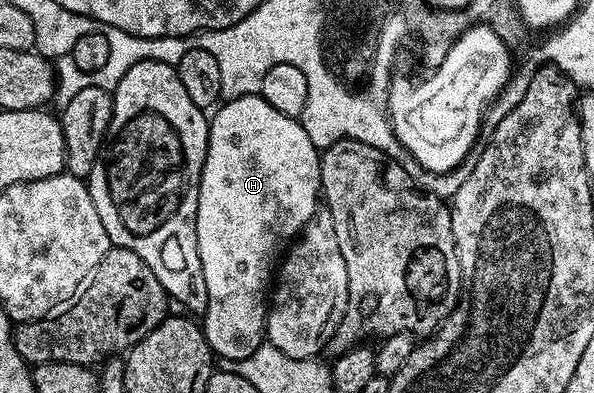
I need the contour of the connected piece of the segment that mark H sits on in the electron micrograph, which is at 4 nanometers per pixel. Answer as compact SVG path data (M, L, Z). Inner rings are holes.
M248 94L222 101L212 111L209 118L209 147L201 173L199 184L199 208L197 209L197 256L203 264L203 280L207 280L207 308L203 315L203 329L209 348L218 359L228 358L231 364L242 362L255 348L263 344L263 331L267 317L267 295L271 290L271 283L275 278L275 267L279 259L286 253L287 247L300 235L301 231L313 221L318 213L321 193L321 155L318 147L312 143L300 121L291 116L283 116L263 100L260 94Z

